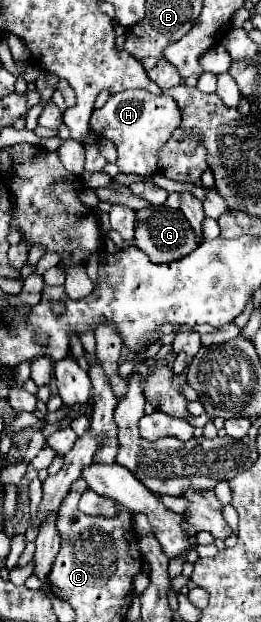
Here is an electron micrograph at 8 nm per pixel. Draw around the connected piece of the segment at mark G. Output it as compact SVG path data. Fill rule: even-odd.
M146 206L142 210L136 210L136 246L150 258L154 264L166 264L180 260L188 256L192 250L196 250L194 230L184 218L180 210L172 210L168 206Z

